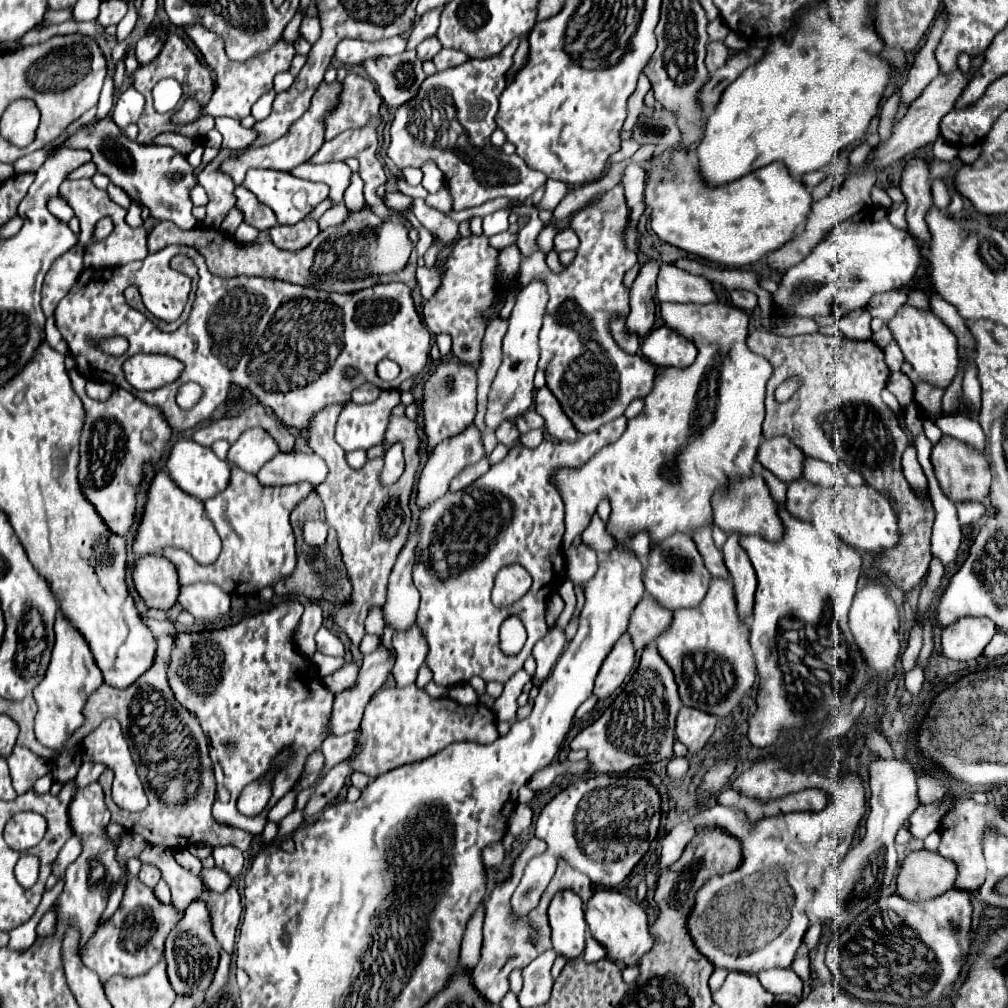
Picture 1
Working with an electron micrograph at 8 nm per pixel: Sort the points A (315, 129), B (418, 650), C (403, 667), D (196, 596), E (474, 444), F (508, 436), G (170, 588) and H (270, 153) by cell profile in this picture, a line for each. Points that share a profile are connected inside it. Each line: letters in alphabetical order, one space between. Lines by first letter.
A H
B C
D
E
F
G

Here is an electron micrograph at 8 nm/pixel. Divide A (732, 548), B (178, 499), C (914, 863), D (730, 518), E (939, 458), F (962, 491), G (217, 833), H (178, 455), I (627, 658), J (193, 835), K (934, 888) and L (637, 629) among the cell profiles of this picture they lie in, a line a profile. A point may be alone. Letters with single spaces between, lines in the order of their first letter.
A
B
C K
D
E F
G J
H
I
L

